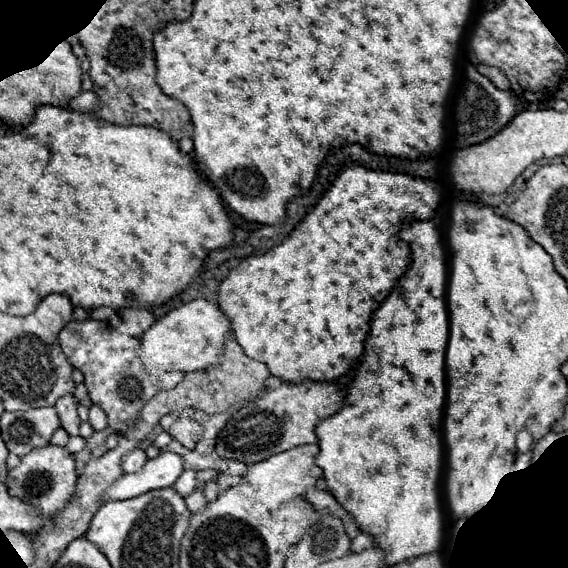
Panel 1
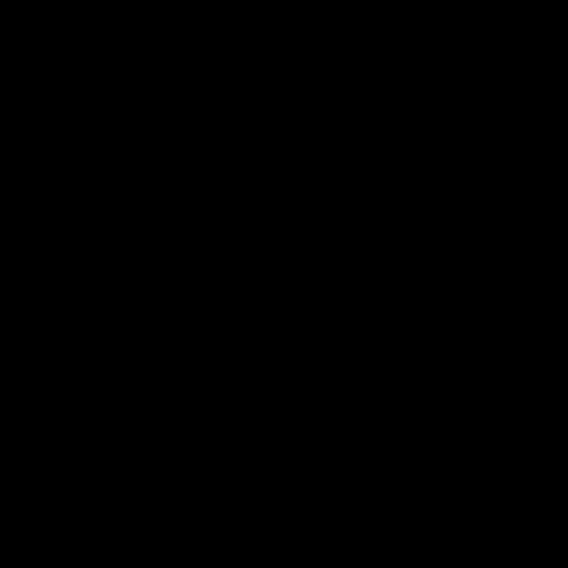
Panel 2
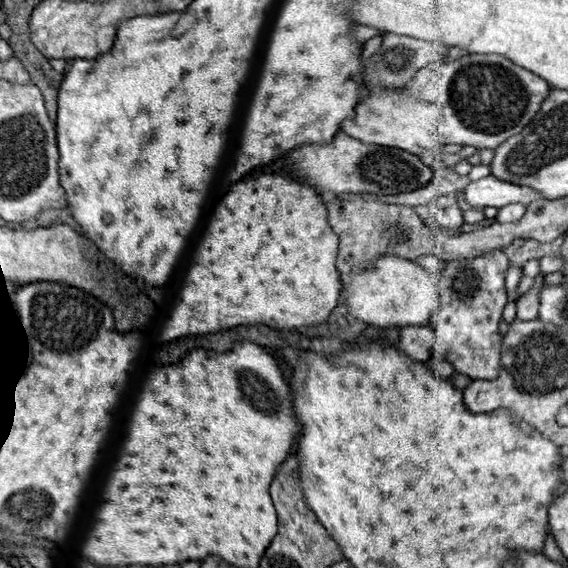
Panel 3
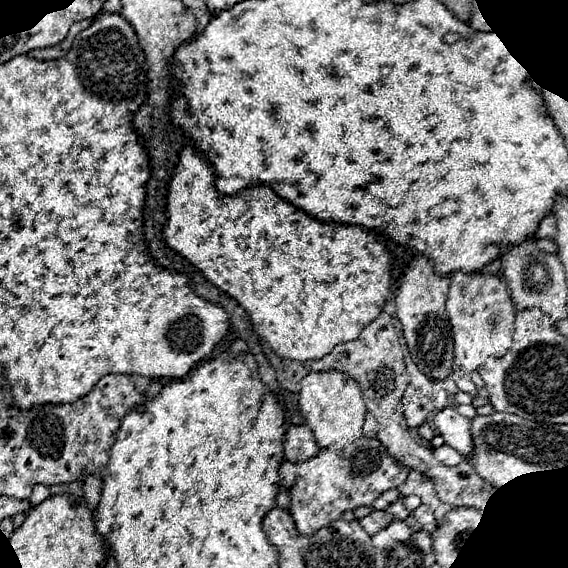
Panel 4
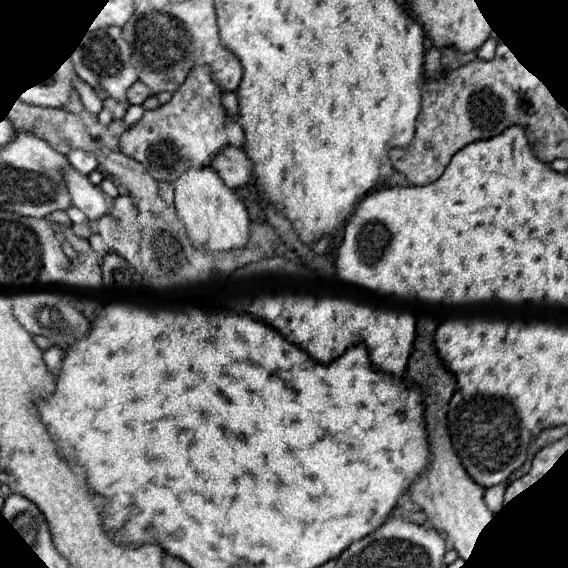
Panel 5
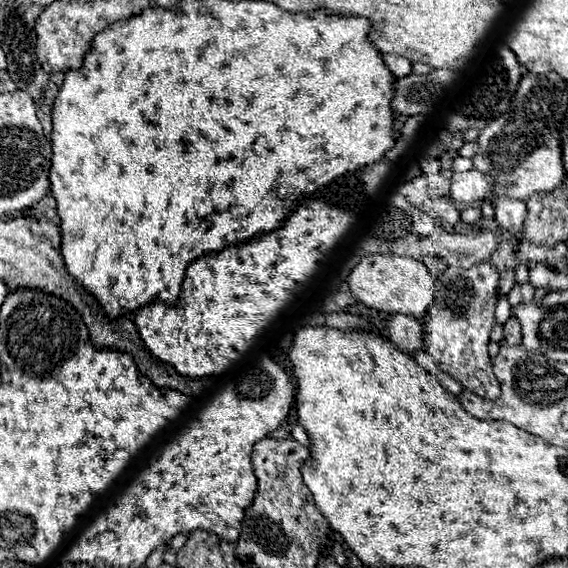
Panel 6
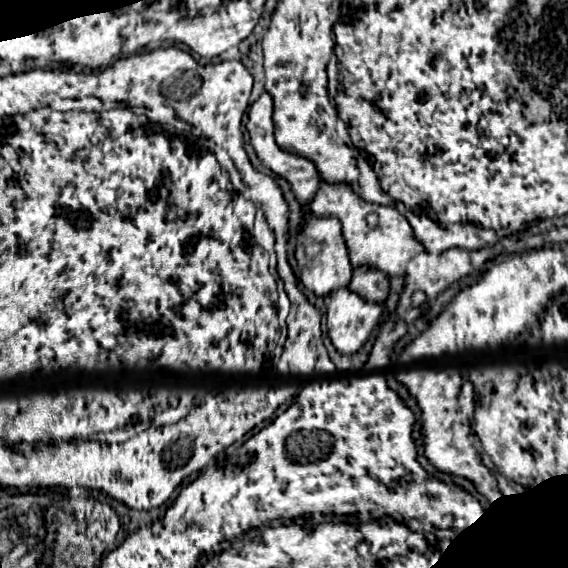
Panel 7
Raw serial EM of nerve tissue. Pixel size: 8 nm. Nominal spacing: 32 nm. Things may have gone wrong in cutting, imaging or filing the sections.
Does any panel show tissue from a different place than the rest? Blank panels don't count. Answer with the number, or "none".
7

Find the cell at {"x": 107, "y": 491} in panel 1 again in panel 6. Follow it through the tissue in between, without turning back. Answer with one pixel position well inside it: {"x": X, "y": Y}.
{"x": 471, "y": 187}

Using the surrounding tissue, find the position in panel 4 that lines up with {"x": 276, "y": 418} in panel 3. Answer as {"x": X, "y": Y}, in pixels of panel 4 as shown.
{"x": 174, "y": 352}

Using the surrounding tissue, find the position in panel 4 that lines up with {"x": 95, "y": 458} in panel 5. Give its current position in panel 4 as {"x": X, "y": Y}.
{"x": 524, "y": 120}

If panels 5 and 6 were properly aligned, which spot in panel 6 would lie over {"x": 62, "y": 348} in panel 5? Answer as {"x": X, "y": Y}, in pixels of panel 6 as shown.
{"x": 402, "y": 80}

